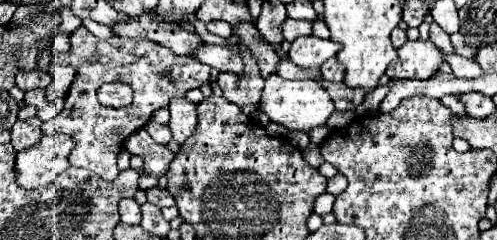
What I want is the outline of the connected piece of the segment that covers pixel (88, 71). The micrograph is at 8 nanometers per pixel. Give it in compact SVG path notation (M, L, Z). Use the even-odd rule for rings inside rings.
M84 25L70 33L70 51L58 53L54 59L60 59L60 65L74 67L78 73L68 89L64 109L52 121L44 123L44 133L54 135L58 131L72 135L76 139L76 147L68 157L70 165L90 169L108 181L116 179L120 173L116 155L120 153L120 145L126 137L142 129L154 111L168 107L172 97L184 97L188 89L196 89L210 79L210 67L202 65L194 57L176 55L168 47L156 45L148 39L112 37L108 41L98 41ZM110 81L124 81L132 87L134 99L128 107L110 109L98 103L98 87Z

